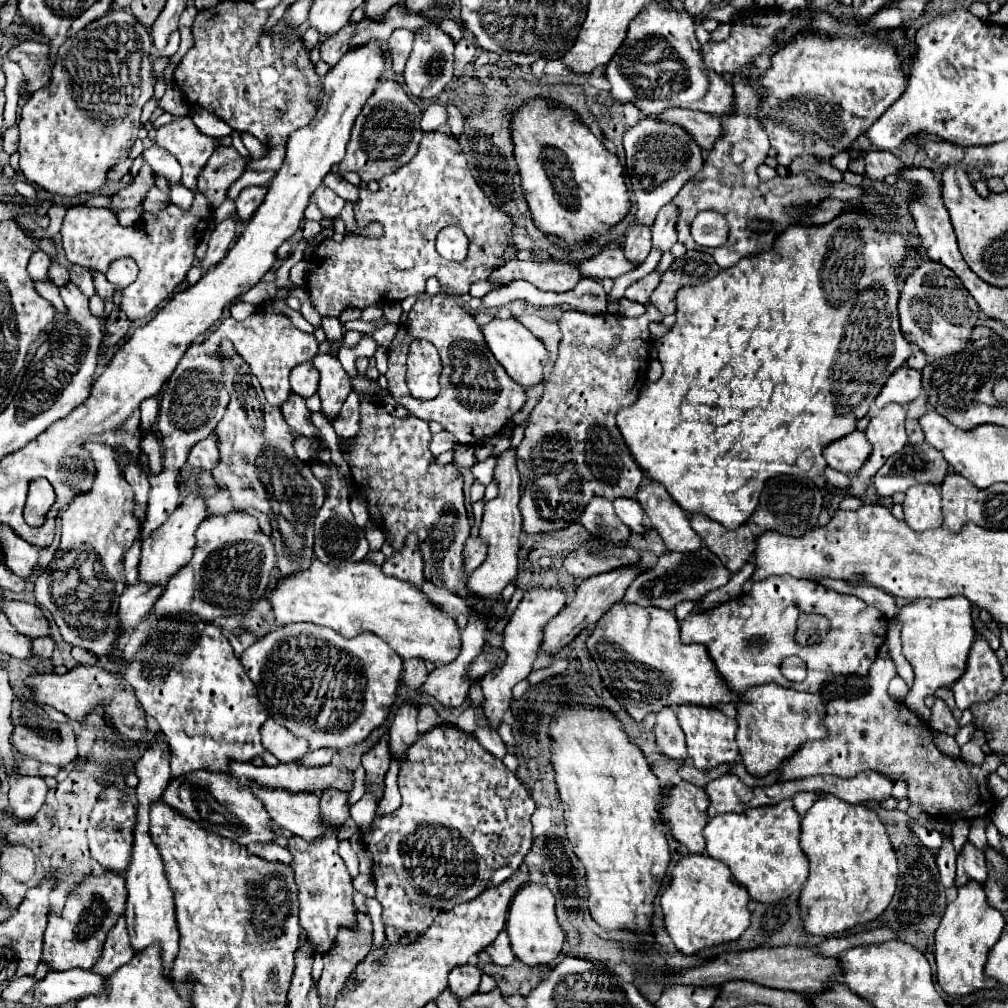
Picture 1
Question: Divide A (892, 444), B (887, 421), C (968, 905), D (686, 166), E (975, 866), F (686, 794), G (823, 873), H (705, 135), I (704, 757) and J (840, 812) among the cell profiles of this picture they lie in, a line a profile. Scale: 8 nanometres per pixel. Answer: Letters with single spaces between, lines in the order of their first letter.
A B
C
D
E
F
G J
H
I

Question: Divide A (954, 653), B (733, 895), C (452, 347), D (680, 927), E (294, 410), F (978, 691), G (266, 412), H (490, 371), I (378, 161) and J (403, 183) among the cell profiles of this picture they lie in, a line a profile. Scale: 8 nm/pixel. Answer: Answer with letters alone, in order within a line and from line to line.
A
B D
C H
E
F
G
I
J

